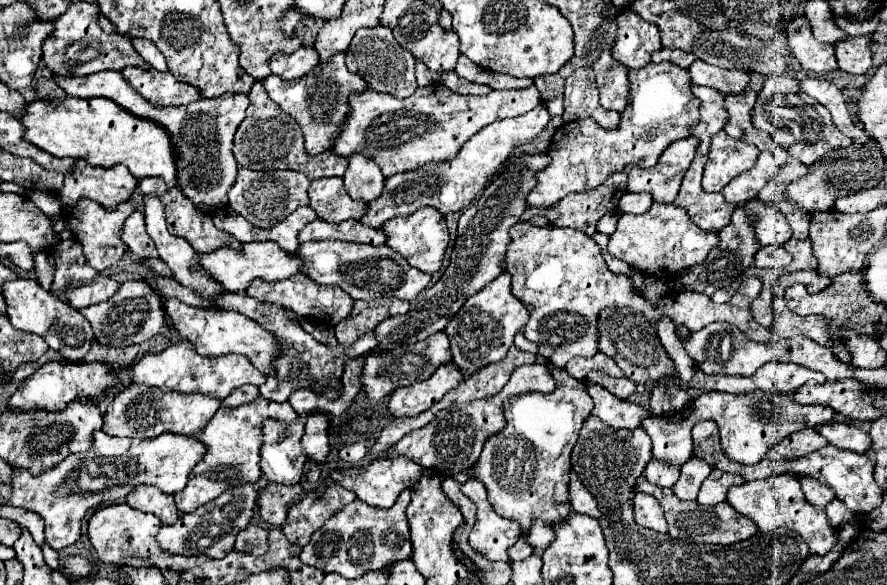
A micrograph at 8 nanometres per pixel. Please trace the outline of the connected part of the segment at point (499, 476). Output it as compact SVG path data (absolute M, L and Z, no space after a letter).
M550 363L548 369L556 379L556 391L550 395L522 393L506 399L506 427L484 443L482 455L474 465L474 477L486 485L488 501L494 511L506 519L518 521L522 527L520 539L508 549L510 561L524 561L534 553L534 547L526 539L534 521L540 519L548 525L556 525L574 513L568 499L570 451L594 403L588 391L584 391L584 381L572 379L564 369L556 369Z

